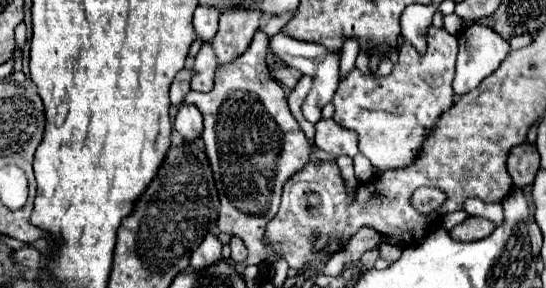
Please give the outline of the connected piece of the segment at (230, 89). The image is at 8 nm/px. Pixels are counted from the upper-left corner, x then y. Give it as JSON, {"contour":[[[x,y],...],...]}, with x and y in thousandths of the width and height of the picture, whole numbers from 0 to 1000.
{"contour":[[[469,115],[462,135],[462,156],[447,191],[429,205],[429,219],[403,226],[396,247],[392,302],[381,323],[348,316],[337,351],[355,358],[366,372],[366,392],[374,399],[374,455],[370,490],[377,510],[377,538],[385,552],[392,628],[403,677],[403,740],[399,740],[399,795],[421,816],[436,816],[451,858],[454,858],[454,913],[476,920],[480,899],[495,885],[495,872],[484,858],[480,823],[484,795],[495,753],[509,733],[513,712],[513,670],[516,642],[549,594],[564,552],[568,552],[568,503],[546,434],[546,420],[535,406],[524,323],[520,309],[495,267],[491,226],[487,226],[487,184],[491,184],[491,128],[484,115]]]}

